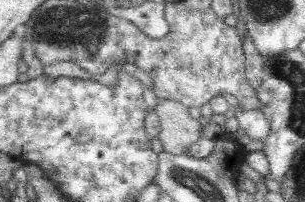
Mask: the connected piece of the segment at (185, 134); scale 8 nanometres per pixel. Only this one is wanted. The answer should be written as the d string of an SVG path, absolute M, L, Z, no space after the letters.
M160 101L154 111L158 113L162 123L162 133L158 139L164 151L176 157L188 155L190 145L196 145L196 141L202 139L200 119L194 119L188 113L188 107L176 101Z

